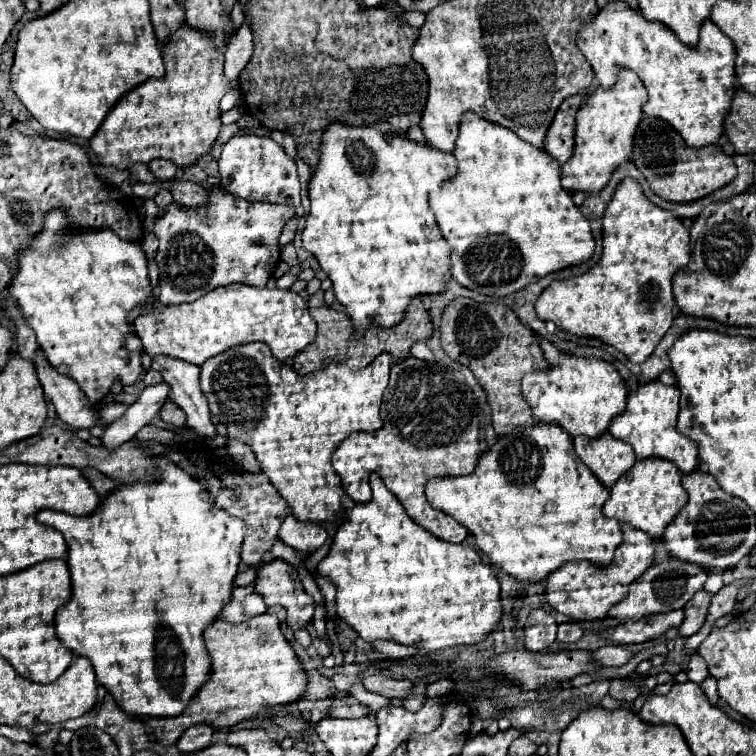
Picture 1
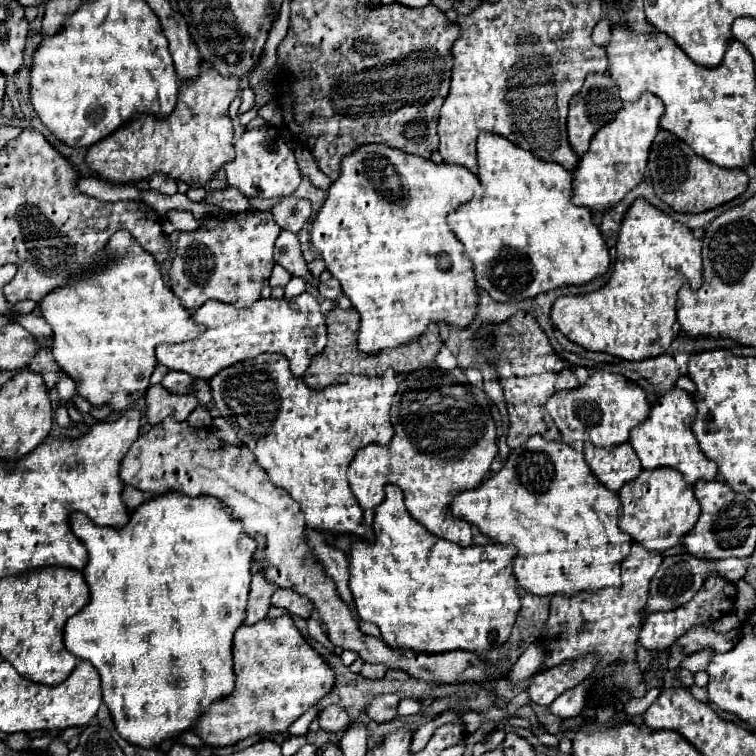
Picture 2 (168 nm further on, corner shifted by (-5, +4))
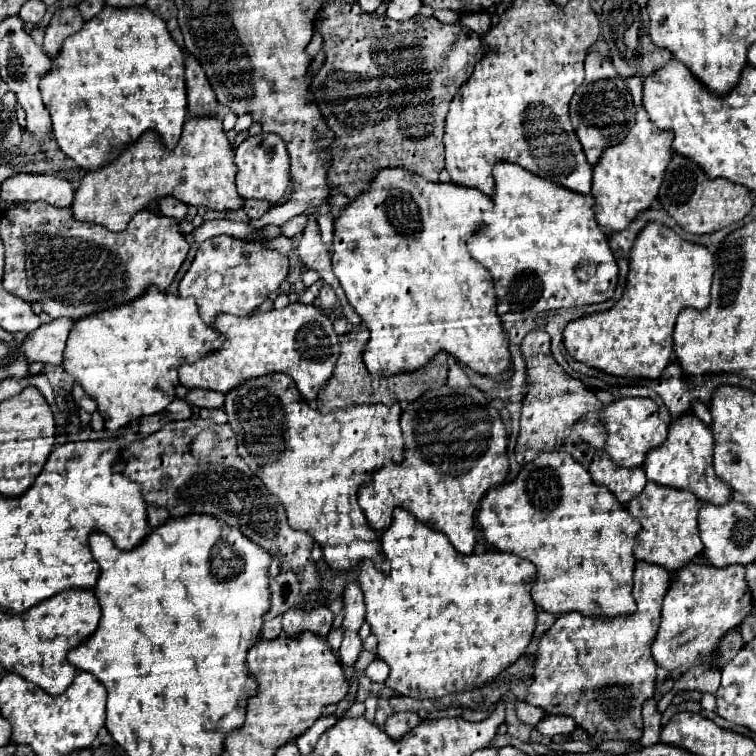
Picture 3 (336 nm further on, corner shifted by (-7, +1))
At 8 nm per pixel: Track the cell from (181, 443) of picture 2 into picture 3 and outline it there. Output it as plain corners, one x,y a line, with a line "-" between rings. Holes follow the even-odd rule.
174,421
166,423
160,431
136,439
124,449
124,475
130,481
140,483
146,503
160,505
168,509
172,517
188,513
208,513
222,519
226,525
240,527
246,537
250,537
260,547
268,549
272,557
280,559
281,572
292,569
302,583
302,593
322,591
322,577
318,575
316,561
312,559
314,539
306,531
294,531
288,527
286,509
272,495
266,485
252,473
252,469
238,455
236,439
232,429
216,427
220,443
210,451
210,455
196,459
190,453
190,439
194,437
194,421

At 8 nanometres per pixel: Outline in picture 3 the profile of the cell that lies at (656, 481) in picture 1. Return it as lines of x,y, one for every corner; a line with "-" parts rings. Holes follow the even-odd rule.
646,483
644,491
630,499
630,503
626,505
630,515
636,517
642,525
634,543
636,559
662,565
666,571
676,571
684,567
692,557
696,557
702,551
702,541
698,533
700,505
702,501
698,501
698,497
694,497
690,491

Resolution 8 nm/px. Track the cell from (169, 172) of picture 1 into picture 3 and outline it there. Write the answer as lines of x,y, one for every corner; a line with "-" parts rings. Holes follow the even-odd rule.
166,195
166,199
160,199
160,211
166,217
172,217
176,221
186,217
186,205
178,203
178,199
174,199
172,195

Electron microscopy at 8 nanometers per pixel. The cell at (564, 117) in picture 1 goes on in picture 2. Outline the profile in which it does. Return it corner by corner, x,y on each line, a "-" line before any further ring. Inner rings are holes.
588,74
586,80
584,80
582,90
588,90
588,94
574,96
572,98
572,104
570,104
570,112
568,112
568,140
570,140
572,148
580,156
588,150
592,136
602,126
606,126
608,122
612,122
616,118
618,110
622,108
622,100
620,100
620,94
618,94
618,86
616,86
616,82
608,74
-
586,126
588,126
588,142
586,142

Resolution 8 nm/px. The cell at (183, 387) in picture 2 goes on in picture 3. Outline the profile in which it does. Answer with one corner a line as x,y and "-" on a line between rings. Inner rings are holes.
194,389
186,393
186,401
190,405
198,405
198,407
208,407
208,409
220,409
224,405
224,395
220,391
202,391
202,389

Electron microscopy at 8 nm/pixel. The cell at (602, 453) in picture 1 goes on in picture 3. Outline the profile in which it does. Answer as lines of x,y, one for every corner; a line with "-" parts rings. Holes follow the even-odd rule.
594,457
588,471
594,483
608,487
622,505
626,505
632,497
636,497
638,491
642,491
648,481
644,475
644,467
632,467
632,469
618,467
608,457

